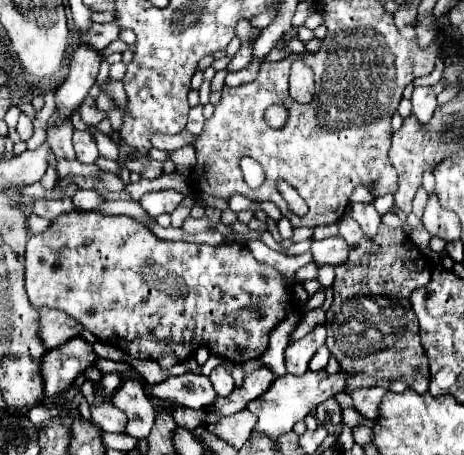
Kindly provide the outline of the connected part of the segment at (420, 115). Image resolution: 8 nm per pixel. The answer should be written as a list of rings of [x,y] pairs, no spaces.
[[[415,88],[411,104],[413,104],[413,114],[417,116],[417,120],[421,124],[427,124],[437,108],[437,98],[433,88]]]

